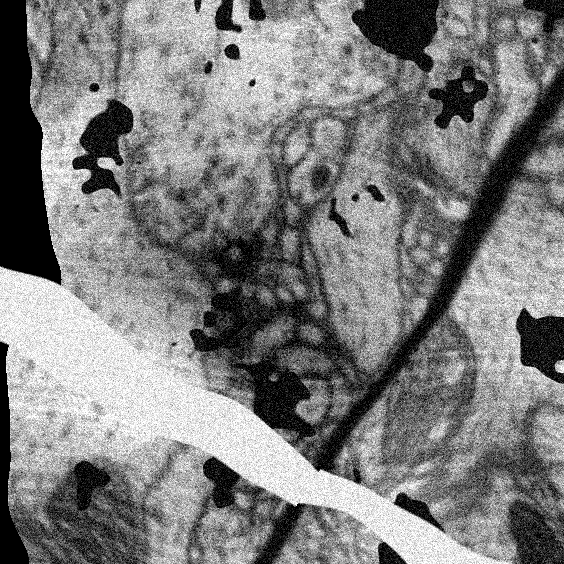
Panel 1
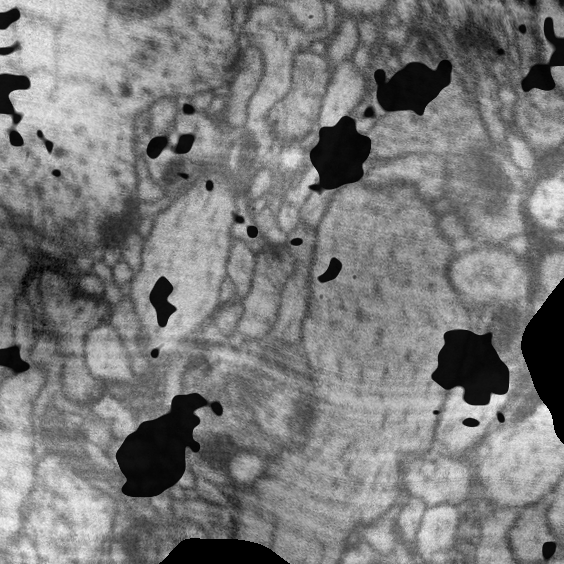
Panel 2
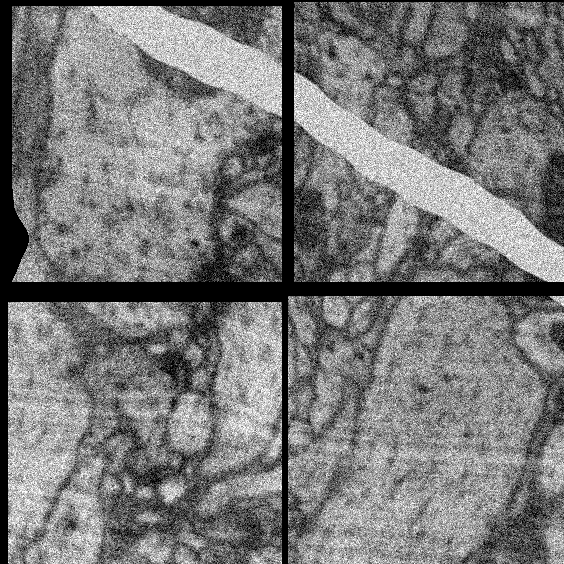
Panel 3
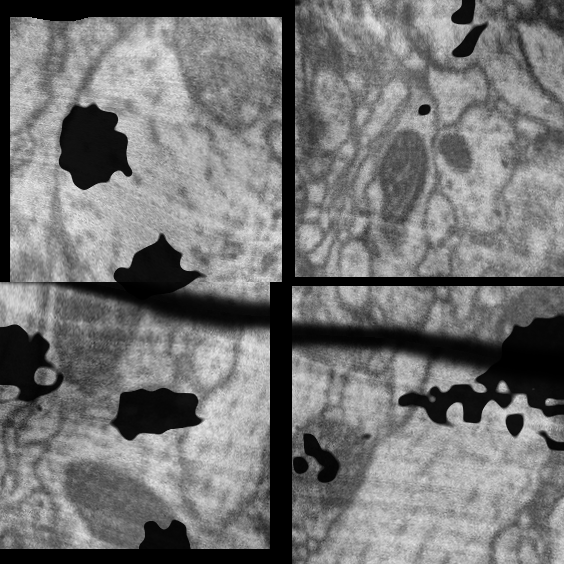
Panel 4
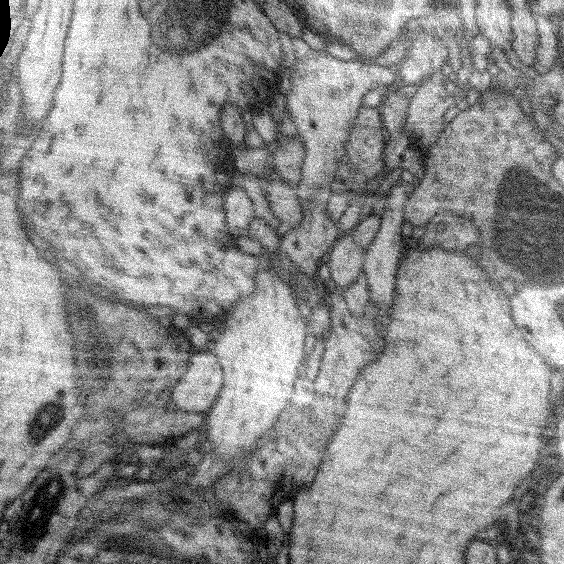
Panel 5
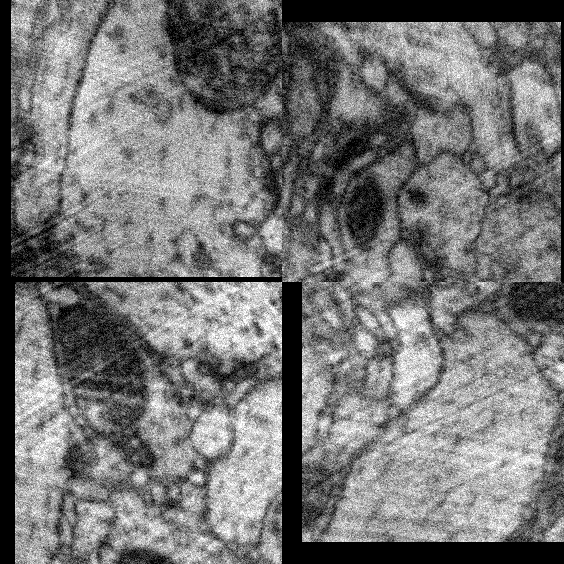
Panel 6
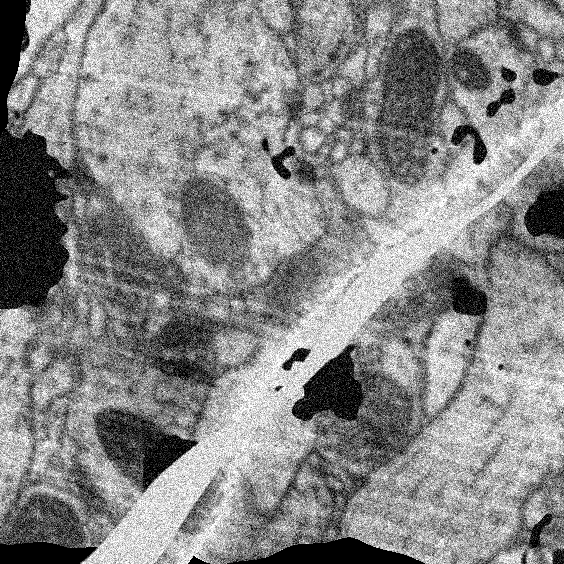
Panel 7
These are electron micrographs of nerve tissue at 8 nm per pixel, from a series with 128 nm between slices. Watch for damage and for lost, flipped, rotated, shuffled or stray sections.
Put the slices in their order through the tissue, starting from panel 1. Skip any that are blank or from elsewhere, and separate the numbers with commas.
1, 2, 3, 5, 6, 4, 7

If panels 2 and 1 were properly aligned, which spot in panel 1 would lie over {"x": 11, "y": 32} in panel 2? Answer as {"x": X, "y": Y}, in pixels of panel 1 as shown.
{"x": 161, "y": 83}

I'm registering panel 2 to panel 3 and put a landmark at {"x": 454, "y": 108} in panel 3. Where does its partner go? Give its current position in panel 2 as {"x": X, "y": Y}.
{"x": 362, "y": 74}

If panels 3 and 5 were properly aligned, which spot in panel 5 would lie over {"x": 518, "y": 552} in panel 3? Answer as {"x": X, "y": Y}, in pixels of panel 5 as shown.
{"x": 524, "y": 534}

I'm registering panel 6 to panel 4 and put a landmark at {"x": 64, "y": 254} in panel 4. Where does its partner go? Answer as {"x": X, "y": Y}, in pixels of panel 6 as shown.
{"x": 53, "y": 267}

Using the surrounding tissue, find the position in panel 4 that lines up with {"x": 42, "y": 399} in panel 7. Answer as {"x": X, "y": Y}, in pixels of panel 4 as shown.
{"x": 8, "y": 451}

